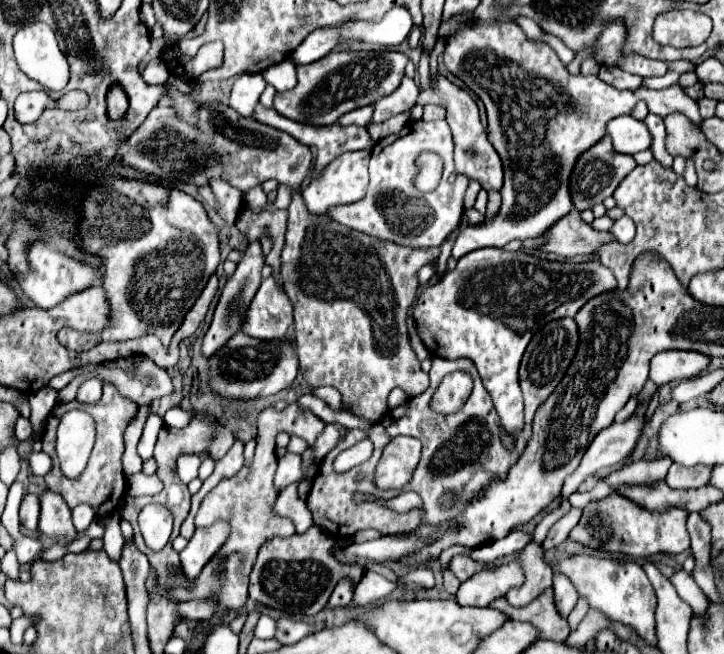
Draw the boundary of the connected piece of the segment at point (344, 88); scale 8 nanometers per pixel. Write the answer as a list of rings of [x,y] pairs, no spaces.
[[[330,52],[324,60],[298,66],[298,84],[288,92],[274,96],[274,108],[278,114],[296,122],[326,126],[334,124],[340,114],[354,110],[356,106],[368,106],[382,96],[392,94],[404,76],[408,56],[402,52]]]

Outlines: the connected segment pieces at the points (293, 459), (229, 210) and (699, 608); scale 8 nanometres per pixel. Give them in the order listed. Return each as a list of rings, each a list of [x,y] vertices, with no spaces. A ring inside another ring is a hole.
[[[288,452],[286,456],[278,458],[278,470],[274,476],[274,488],[276,492],[282,492],[286,486],[296,482],[302,474],[302,458],[298,454]]]
[[[214,178],[210,182],[210,188],[214,192],[216,198],[216,212],[220,214],[220,218],[232,226],[238,218],[238,214],[242,212],[242,204],[244,204],[244,194],[238,188],[232,188],[226,180]]]
[[[674,572],[670,576],[670,582],[674,584],[676,592],[680,594],[680,598],[687,602],[694,614],[704,614],[708,608],[708,598],[706,594],[698,588],[698,584],[694,582],[692,576],[688,576],[686,572]]]

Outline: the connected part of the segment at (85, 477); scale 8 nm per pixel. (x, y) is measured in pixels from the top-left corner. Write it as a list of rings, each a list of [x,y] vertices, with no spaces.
[[[104,382],[102,398],[100,398],[96,404],[80,404],[80,402],[74,399],[68,402],[68,404],[59,404],[52,408],[48,420],[60,420],[60,416],[63,416],[66,412],[73,409],[80,409],[86,410],[88,414],[94,416],[96,428],[98,428],[96,444],[94,444],[92,456],[90,456],[90,460],[88,460],[88,466],[86,466],[84,472],[82,472],[78,478],[74,478],[74,480],[66,478],[66,476],[60,472],[60,466],[58,466],[58,462],[56,462],[56,450],[54,450],[56,430],[44,430],[44,434],[42,434],[42,450],[54,460],[54,468],[52,468],[52,472],[48,472],[48,474],[44,476],[44,480],[46,480],[46,484],[48,484],[48,488],[50,488],[52,492],[60,494],[60,496],[66,500],[68,508],[74,508],[74,506],[86,502],[86,504],[90,504],[90,506],[96,510],[98,518],[102,518],[102,516],[114,512],[114,510],[120,506],[122,496],[124,496],[124,492],[126,492],[126,478],[124,478],[122,462],[120,462],[122,452],[124,452],[124,428],[128,426],[128,420],[132,420],[132,416],[136,416],[136,408],[138,408],[138,404],[134,404],[134,402],[128,400],[128,398],[124,398],[124,396],[116,390],[116,386],[112,386],[112,384],[108,384],[108,382]]]

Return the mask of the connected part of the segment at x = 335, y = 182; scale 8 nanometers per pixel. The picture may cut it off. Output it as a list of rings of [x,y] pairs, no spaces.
[[[358,150],[358,152],[346,152],[338,156],[320,178],[312,180],[308,188],[302,192],[302,198],[312,214],[324,214],[330,206],[334,204],[350,204],[352,200],[360,200],[366,194],[368,188],[368,160],[370,152],[368,150]]]

